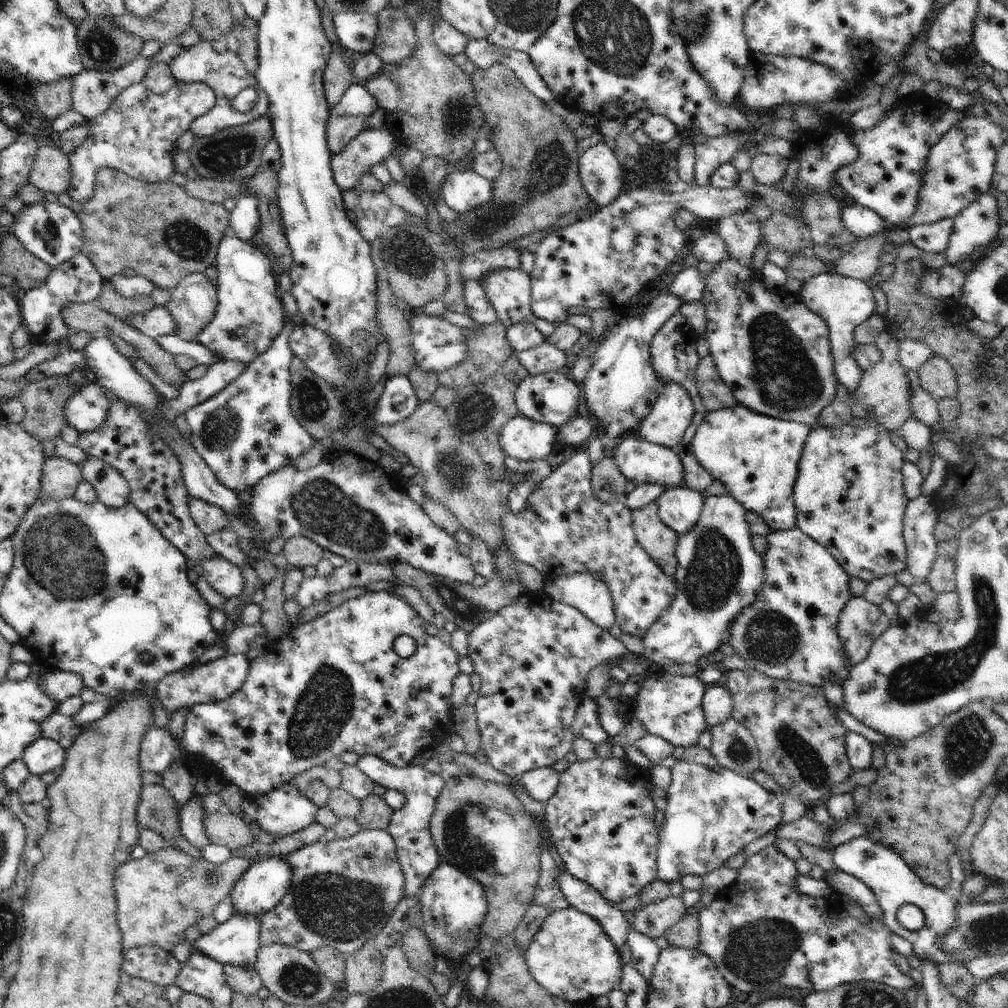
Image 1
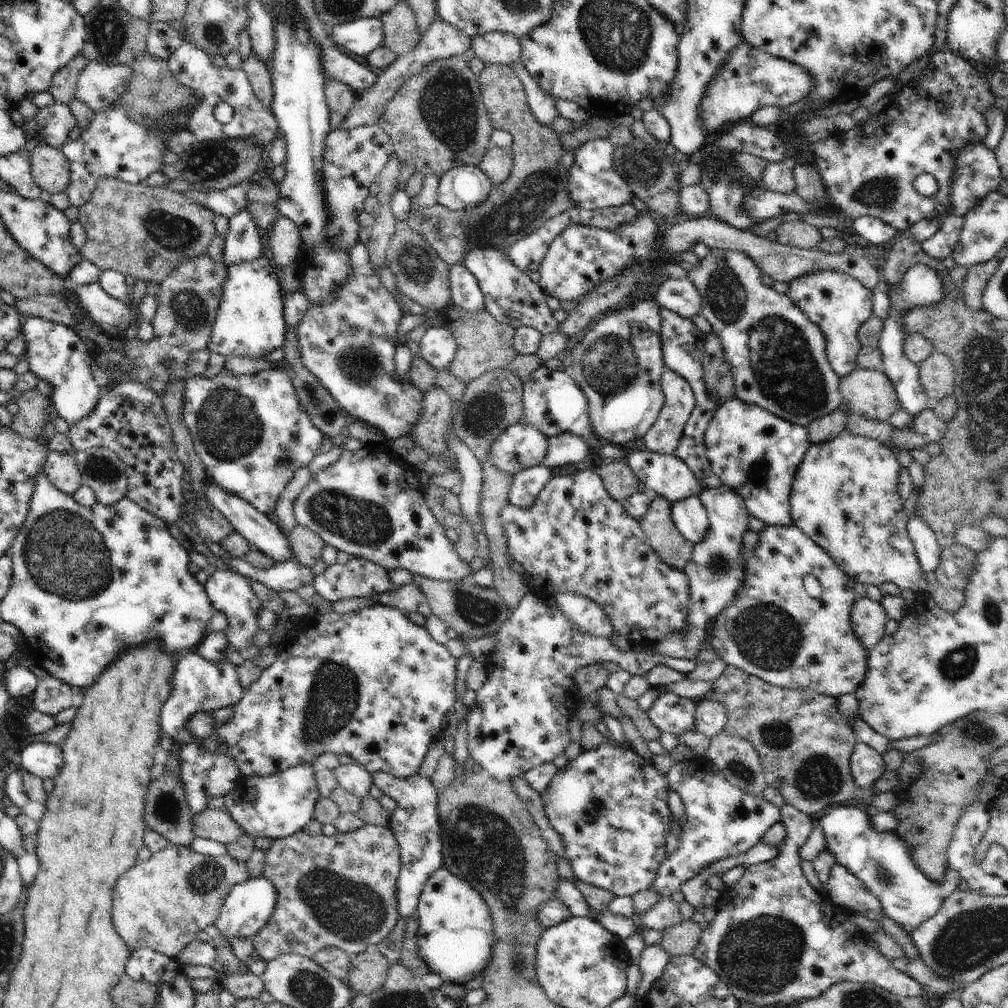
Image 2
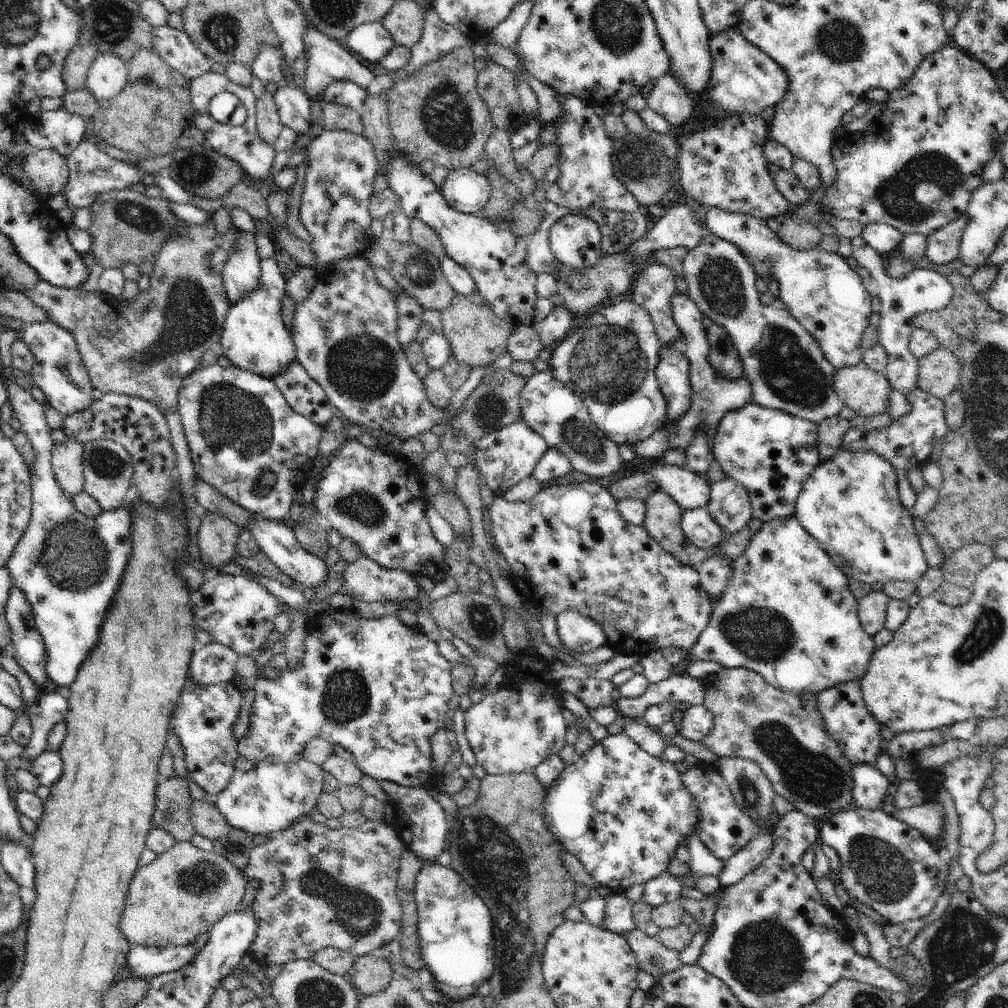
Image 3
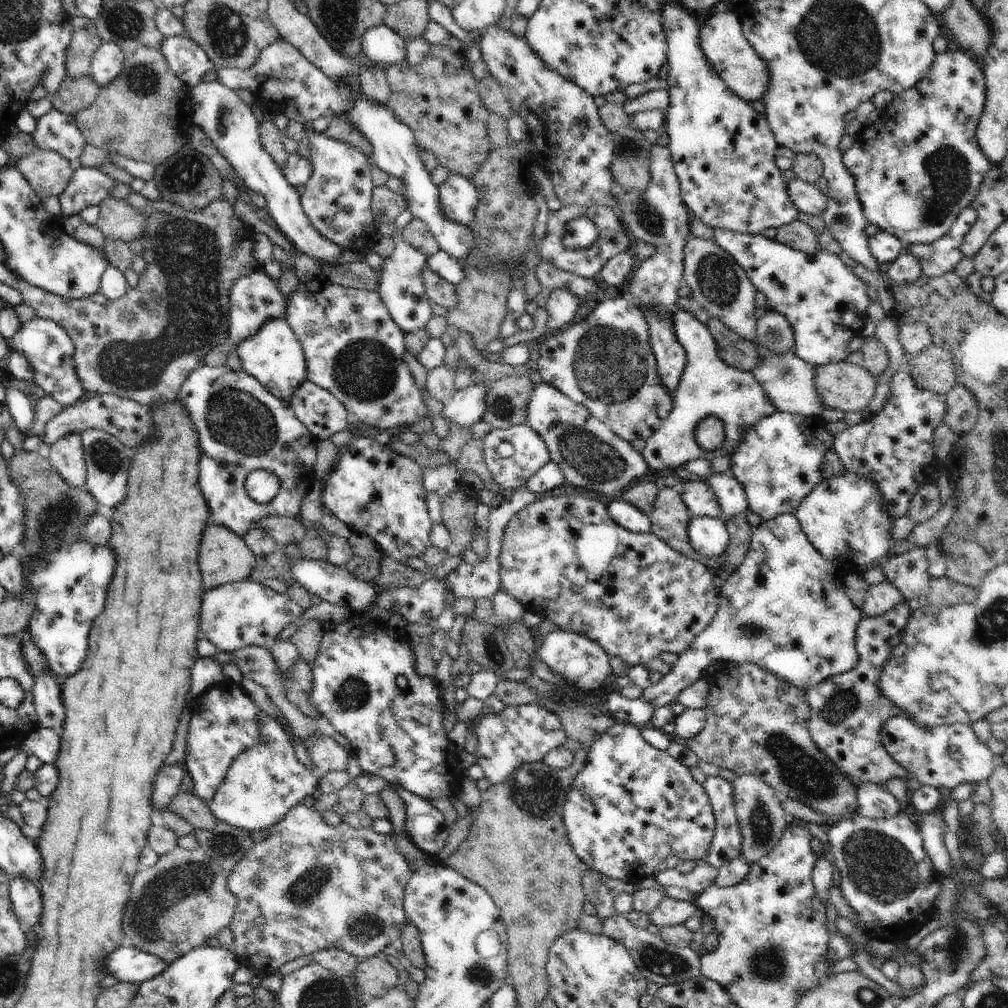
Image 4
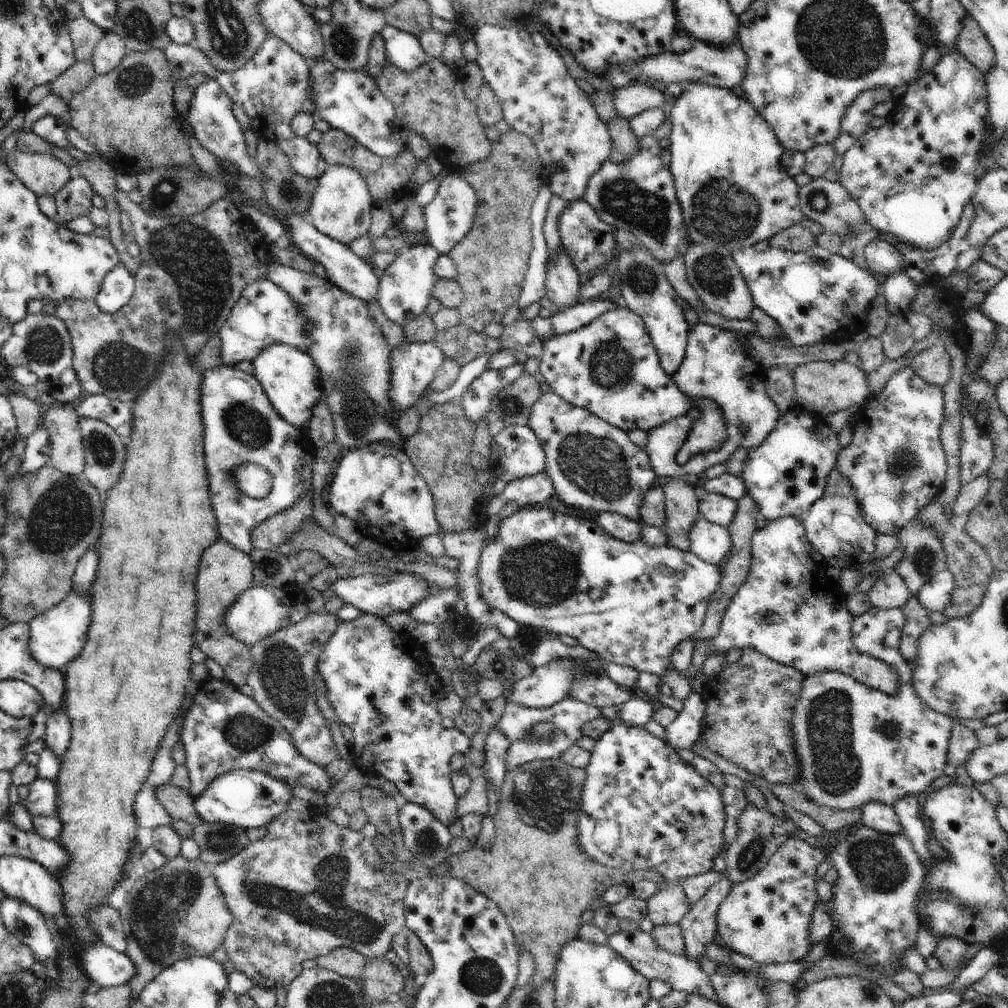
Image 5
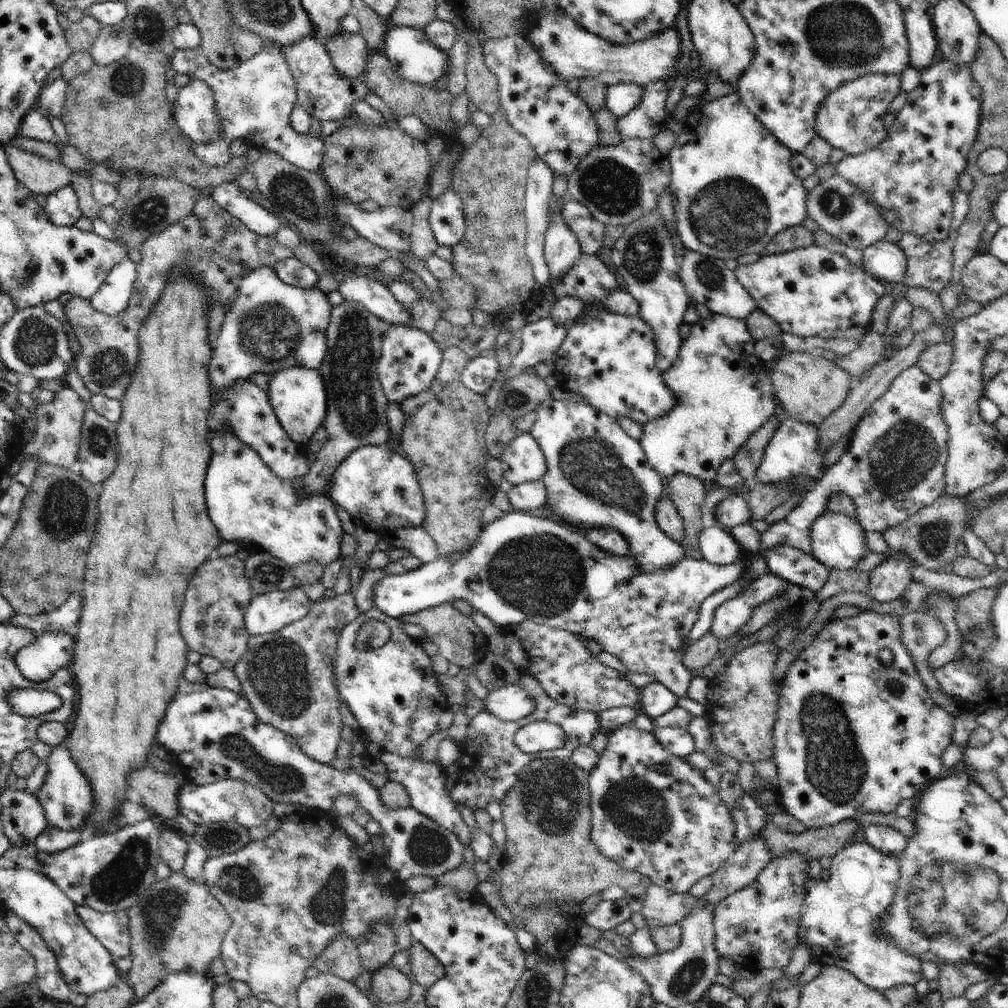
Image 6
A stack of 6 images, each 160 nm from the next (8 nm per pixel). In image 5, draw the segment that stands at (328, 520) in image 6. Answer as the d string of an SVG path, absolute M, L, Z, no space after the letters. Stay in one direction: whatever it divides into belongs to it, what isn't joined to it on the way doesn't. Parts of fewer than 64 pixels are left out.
M245 462L232 473L233 484L246 497L263 499L271 493L273 476L264 467L256 463Z

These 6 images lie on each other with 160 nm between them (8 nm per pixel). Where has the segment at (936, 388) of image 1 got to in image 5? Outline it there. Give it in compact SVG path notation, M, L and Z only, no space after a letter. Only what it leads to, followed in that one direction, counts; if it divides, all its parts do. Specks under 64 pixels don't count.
M943 343L923 350L913 358L911 366L926 382L943 387L952 374L951 356Z

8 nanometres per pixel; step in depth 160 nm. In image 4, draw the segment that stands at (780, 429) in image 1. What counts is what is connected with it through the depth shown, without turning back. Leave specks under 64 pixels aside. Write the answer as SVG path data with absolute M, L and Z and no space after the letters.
M776 411L772 416L764 417L755 427L747 428L740 442L740 446L737 446L737 449L729 455L731 458L730 472L744 487L748 510L759 514L762 521L769 521L784 513L795 514L800 503L818 483L824 480L821 466L824 462L824 455L833 448L835 436L828 432L826 422L818 415L807 417L788 411Z

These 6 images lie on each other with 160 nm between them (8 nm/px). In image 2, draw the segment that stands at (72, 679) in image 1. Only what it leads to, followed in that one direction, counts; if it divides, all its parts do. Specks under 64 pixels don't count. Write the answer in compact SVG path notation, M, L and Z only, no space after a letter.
M50 674L39 681L31 698L35 709L51 717L72 706L71 686Z

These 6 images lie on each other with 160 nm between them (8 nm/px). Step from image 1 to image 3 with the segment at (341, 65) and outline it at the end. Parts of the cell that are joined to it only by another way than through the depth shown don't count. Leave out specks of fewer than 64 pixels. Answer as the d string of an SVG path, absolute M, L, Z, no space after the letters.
M332 102L323 104L322 123L323 129L328 131L344 130L360 135L364 133L361 114L357 109Z

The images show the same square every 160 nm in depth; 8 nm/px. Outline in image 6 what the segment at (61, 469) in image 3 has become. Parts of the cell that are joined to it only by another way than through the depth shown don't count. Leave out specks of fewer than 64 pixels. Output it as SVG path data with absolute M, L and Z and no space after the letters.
M68 385L56 393L54 400L48 404L38 405L36 413L36 432L33 439L23 447L23 453L19 456L20 465L30 456L40 458L43 463L70 469L77 466L78 452L81 442L81 427L84 421L86 404Z

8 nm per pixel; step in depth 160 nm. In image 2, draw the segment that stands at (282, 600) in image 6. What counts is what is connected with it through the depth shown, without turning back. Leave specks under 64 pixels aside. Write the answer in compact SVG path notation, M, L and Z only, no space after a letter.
M213 569L212 576L208 578L205 585L205 592L212 609L226 614L228 629L223 632L226 634L228 643L238 651L253 646L254 636L260 629L260 626L258 626L258 614L265 608L254 594L250 583L251 580L248 577L238 575L234 571Z

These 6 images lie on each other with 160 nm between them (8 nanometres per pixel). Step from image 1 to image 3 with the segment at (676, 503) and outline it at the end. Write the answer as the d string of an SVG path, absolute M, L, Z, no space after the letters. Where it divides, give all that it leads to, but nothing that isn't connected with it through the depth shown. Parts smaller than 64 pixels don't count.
M706 507L683 512L680 526L686 539L694 546L704 550L719 547L722 528L714 521Z

